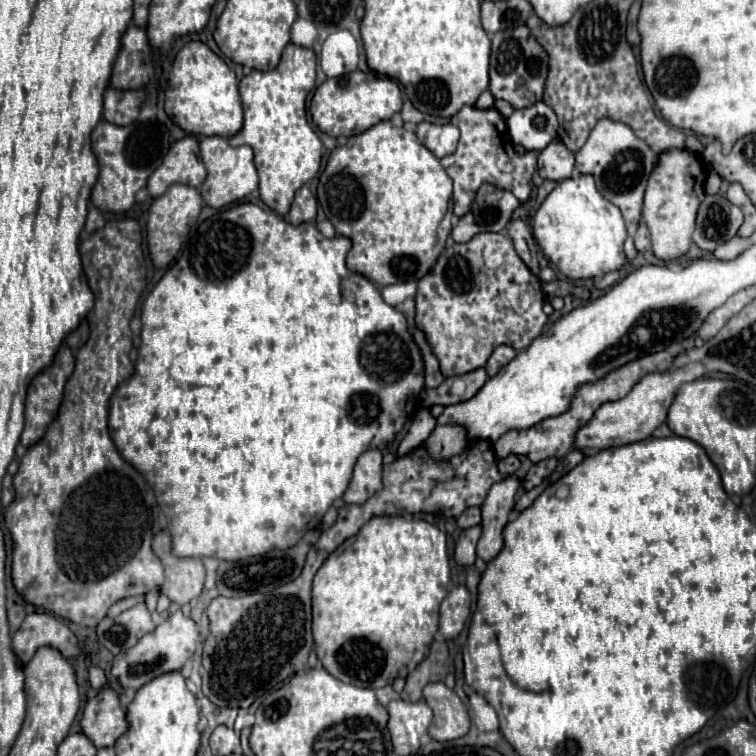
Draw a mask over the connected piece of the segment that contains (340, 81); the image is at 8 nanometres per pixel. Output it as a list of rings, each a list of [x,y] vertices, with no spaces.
[[[354,70],[338,78],[328,78],[316,88],[310,104],[314,124],[334,138],[360,134],[382,120],[390,120],[392,114],[400,112],[400,108],[402,96],[398,84],[387,76],[378,76],[374,72],[362,70]]]

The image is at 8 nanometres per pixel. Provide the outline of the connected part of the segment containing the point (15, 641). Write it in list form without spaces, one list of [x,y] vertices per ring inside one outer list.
[[[32,612],[12,636],[12,646],[20,664],[26,664],[34,656],[36,648],[44,644],[58,648],[70,660],[82,652],[78,638],[60,618],[50,612]]]

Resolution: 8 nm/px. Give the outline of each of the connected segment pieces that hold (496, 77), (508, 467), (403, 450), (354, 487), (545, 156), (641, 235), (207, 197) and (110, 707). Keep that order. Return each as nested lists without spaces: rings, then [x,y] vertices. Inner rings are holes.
[[[528,26],[514,28],[512,32],[498,32],[492,36],[492,54],[490,54],[490,86],[488,90],[496,100],[506,100],[512,108],[526,108],[542,100],[544,80],[548,74],[548,54],[540,44],[536,44]]]
[[[510,454],[510,456],[502,458],[502,460],[498,460],[498,470],[500,470],[502,474],[512,476],[518,468],[520,468],[520,460],[518,460],[518,456],[516,456],[516,454]]]
[[[424,408],[424,410],[416,416],[416,420],[412,422],[410,432],[406,434],[406,438],[400,442],[396,456],[406,456],[406,454],[412,452],[414,448],[418,448],[418,446],[428,438],[428,434],[434,430],[434,426],[436,426],[434,416],[430,414],[428,408]]]
[[[372,448],[358,458],[352,480],[344,492],[344,502],[362,504],[364,500],[368,500],[368,496],[378,492],[380,488],[382,488],[382,454],[380,450]]]
[[[550,142],[540,154],[538,154],[538,174],[544,180],[562,180],[570,178],[574,170],[574,154],[560,142]]]
[[[640,222],[636,234],[634,234],[634,246],[638,252],[646,252],[650,248],[650,234],[648,234],[648,228],[644,222]]]
[[[206,136],[200,140],[200,158],[208,170],[204,184],[200,186],[202,200],[212,208],[224,208],[258,188],[258,174],[252,162],[252,148],[250,146],[230,146],[222,136]]]
[[[100,690],[84,708],[80,720],[82,734],[86,734],[96,748],[114,746],[114,742],[128,730],[126,712],[120,708],[114,690]]]

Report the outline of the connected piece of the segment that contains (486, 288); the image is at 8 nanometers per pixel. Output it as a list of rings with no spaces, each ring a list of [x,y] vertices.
[[[476,234],[466,244],[454,244],[444,250],[434,268],[418,280],[416,292],[416,326],[424,332],[432,354],[440,362],[440,372],[448,376],[460,376],[486,364],[494,346],[508,344],[516,350],[528,348],[528,344],[540,336],[548,316],[542,312],[544,294],[540,280],[528,270],[528,266],[516,254],[512,240],[504,234]]]

